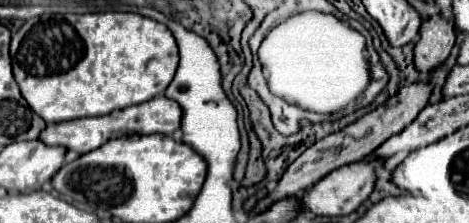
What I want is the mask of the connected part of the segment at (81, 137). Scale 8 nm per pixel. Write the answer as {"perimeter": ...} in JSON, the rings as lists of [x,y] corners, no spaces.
{"perimeter":[[[159,95],[159,97],[153,97],[145,103],[131,105],[131,107],[113,111],[103,117],[85,117],[85,119],[73,119],[73,121],[63,121],[63,123],[51,123],[41,131],[39,139],[43,139],[45,145],[51,145],[51,147],[59,145],[59,147],[65,147],[66,152],[75,152],[75,159],[77,159],[85,153],[97,149],[99,145],[103,145],[107,139],[123,137],[123,135],[131,135],[131,133],[167,135],[167,133],[173,133],[175,129],[179,129],[179,123],[181,123],[181,109],[177,107],[177,103]]]}

